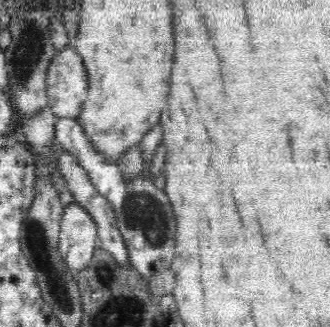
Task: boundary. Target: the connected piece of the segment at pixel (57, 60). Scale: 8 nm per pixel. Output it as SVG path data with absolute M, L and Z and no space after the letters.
M66 46L54 55L48 68L48 107L59 118L75 118L82 110L87 92L83 56L74 47Z

